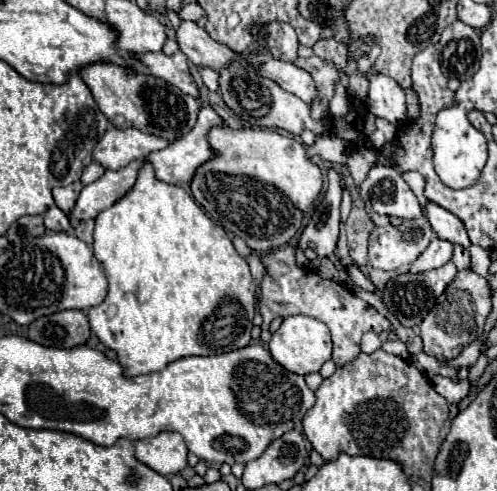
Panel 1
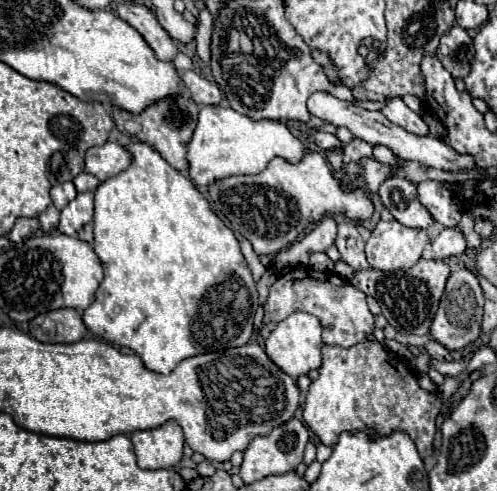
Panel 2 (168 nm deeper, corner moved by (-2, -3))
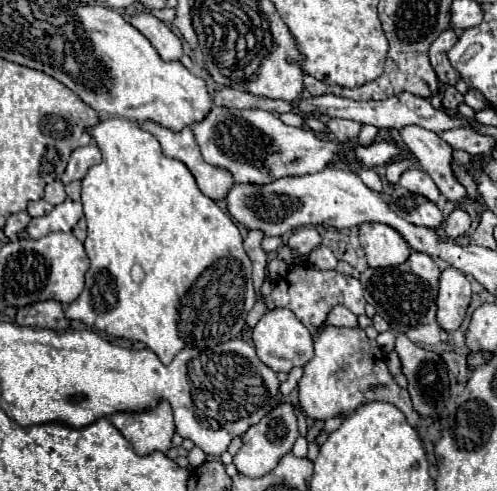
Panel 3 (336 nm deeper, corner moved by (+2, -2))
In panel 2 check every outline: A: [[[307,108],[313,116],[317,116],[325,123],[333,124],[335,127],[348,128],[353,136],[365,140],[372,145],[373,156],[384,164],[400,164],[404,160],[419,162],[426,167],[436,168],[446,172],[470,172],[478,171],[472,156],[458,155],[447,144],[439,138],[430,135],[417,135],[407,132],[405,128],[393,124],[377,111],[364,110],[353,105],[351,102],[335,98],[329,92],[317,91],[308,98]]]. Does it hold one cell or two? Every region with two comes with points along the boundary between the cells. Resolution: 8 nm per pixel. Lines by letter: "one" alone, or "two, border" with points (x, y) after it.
A: two, border (372, 145), (375, 143), (386, 145), (398, 157), (404, 159)

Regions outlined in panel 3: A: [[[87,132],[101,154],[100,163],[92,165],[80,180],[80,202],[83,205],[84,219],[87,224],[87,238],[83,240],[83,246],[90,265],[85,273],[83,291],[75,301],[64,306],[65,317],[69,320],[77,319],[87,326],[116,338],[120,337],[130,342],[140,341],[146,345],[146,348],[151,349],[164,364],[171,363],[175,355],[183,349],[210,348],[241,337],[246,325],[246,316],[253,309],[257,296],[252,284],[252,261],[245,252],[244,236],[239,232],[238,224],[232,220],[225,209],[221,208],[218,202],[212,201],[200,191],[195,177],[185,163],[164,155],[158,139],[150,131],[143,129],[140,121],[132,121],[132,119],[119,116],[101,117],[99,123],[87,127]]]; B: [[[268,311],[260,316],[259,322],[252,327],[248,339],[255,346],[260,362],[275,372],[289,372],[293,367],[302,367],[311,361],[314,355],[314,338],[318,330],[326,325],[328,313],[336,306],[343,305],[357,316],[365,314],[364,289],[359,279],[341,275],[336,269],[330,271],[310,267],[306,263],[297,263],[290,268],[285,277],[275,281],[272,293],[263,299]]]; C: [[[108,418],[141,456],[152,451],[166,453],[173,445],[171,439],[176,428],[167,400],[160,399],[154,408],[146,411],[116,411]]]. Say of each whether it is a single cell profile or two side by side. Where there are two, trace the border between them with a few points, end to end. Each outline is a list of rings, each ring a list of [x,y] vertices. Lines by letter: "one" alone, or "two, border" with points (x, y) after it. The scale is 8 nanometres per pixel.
A: one
B: two, border (268, 310), (276, 307), (289, 309), (313, 338)
C: one

